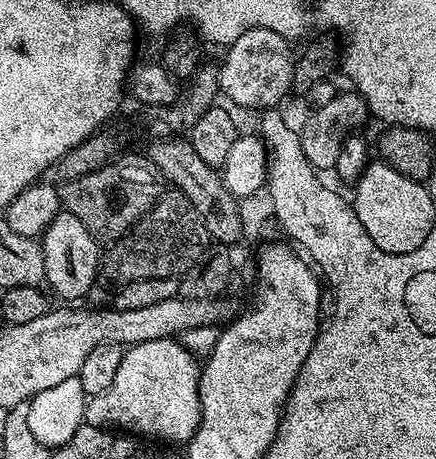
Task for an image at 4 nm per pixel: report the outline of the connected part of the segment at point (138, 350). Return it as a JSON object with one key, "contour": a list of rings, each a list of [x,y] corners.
{"contour":[[[172,337],[128,347],[111,388],[86,401],[84,423],[102,428],[110,426],[146,439],[188,443],[201,422],[200,367],[196,355]]]}

